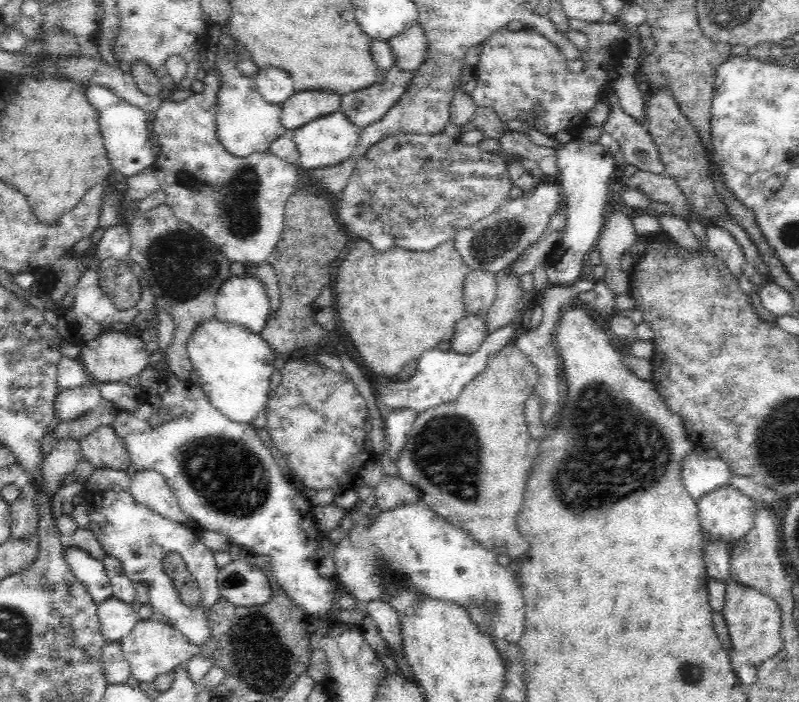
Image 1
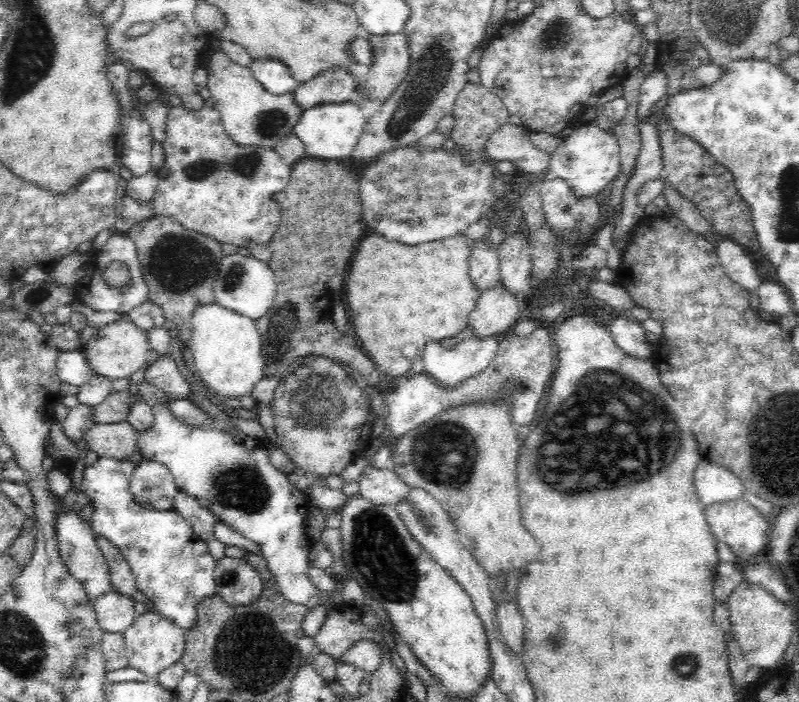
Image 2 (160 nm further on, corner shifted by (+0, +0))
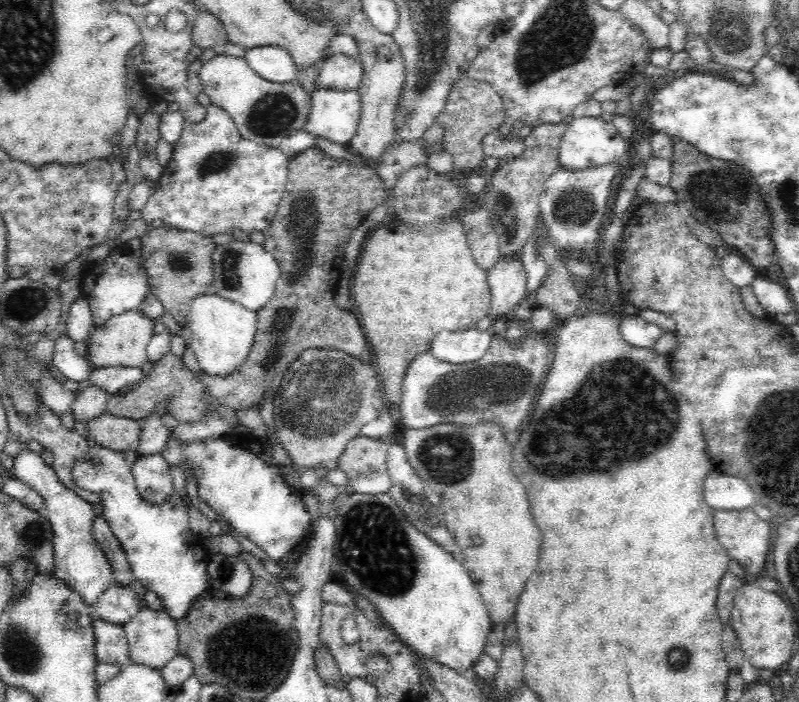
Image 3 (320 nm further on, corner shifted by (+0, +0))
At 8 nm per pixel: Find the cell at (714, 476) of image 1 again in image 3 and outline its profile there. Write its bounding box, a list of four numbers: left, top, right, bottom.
[704,470,757,512]

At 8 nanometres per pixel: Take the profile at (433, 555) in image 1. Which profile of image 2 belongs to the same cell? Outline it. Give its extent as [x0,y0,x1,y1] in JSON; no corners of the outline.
[496,602,524,656]

